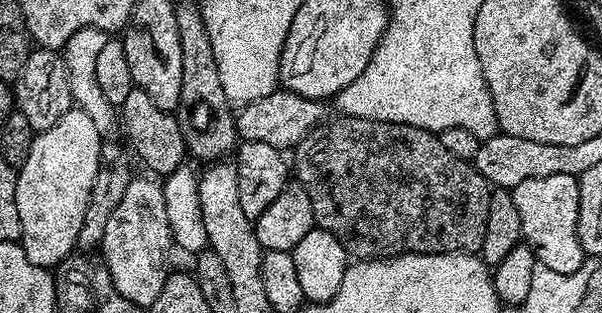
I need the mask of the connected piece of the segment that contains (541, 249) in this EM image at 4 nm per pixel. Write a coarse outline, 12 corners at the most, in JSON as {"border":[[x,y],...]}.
{"border":[[541,175],[511,194],[536,262],[584,268],[579,178]]}

